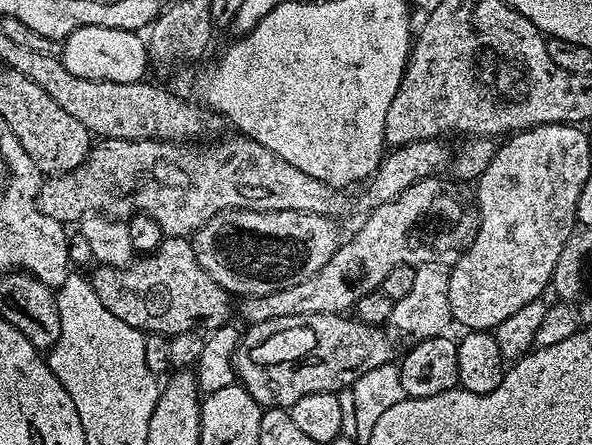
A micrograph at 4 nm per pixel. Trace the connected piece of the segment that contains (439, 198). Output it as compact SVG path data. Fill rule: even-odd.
M430 177L419 181L408 187L399 197L374 207L364 216L365 224L346 243L344 240L338 246L331 261L327 265L323 265L323 269L319 269L319 273L307 277L307 281L299 281L299 285L291 285L287 289L279 289L275 293L242 298L239 303L239 315L241 311L246 324L271 321L275 317L295 317L307 313L340 315L348 312L348 307L349 310L356 308L359 297L378 290L383 277L387 277L387 273L391 273L391 269L395 269L395 265L411 265L419 268L426 265L452 265L460 261L465 255L465 250L471 245L471 241L475 241L475 233L479 229L481 216L477 209L476 198L471 194L470 188L469 191L465 188L468 186L462 185L452 178L450 178L451 180L441 178L445 177Z

